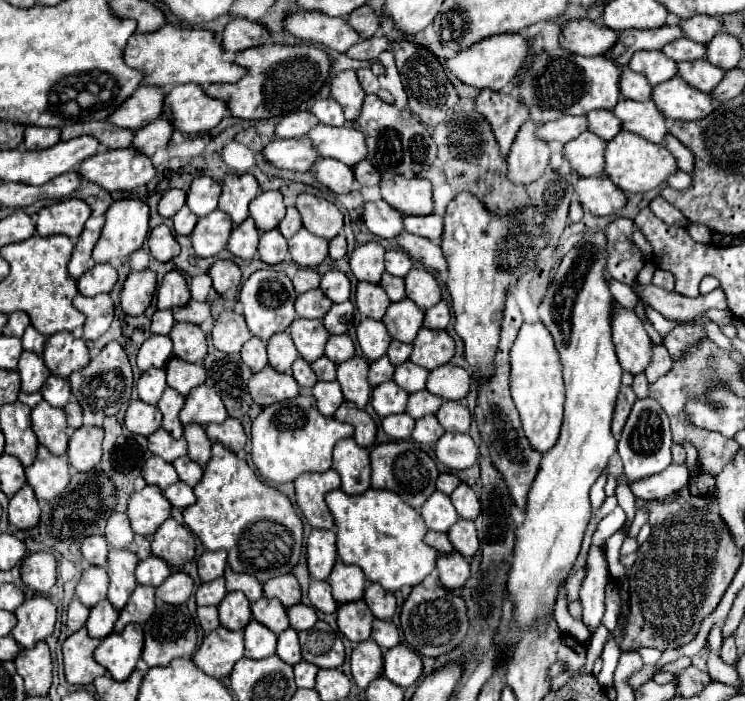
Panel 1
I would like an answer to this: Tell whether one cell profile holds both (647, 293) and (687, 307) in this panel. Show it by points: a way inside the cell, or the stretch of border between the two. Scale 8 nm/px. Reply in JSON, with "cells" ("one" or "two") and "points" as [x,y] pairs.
{"cells":"one","points":[[685,312]]}

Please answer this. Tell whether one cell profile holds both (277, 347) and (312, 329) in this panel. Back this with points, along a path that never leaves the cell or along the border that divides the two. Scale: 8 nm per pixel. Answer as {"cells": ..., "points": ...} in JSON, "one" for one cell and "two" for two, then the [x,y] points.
{"cells":"two","points":[[287,331],[287,333],[292,337],[292,340],[294,341],[296,348],[298,349],[299,357]]}

